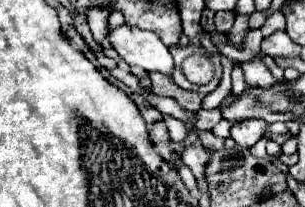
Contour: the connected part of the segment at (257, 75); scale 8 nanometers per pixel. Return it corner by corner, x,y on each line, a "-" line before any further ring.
259,60
243,62
241,66
243,66
243,74
245,74
247,84
257,84
261,88
269,88
271,84
275,84
275,78
271,76
269,68
263,62
259,62

